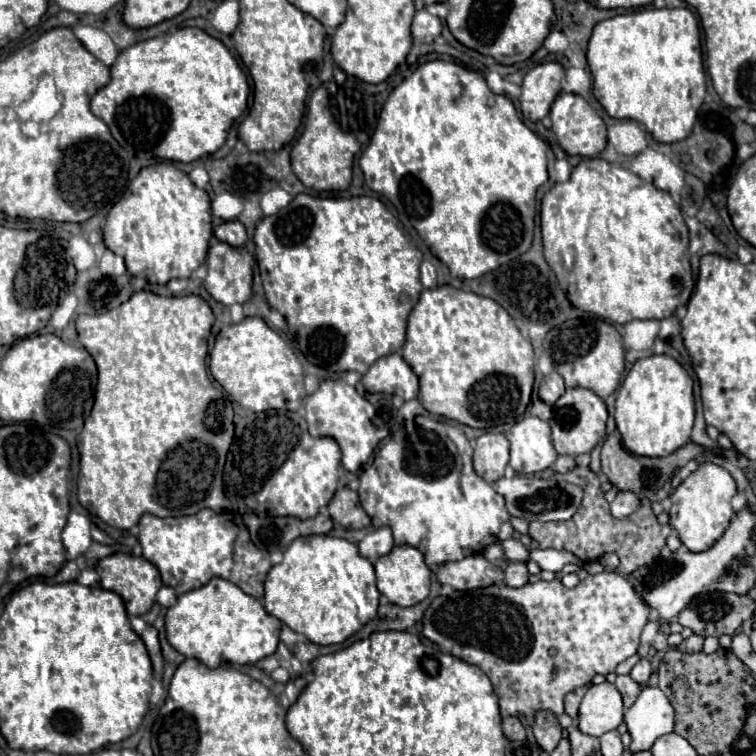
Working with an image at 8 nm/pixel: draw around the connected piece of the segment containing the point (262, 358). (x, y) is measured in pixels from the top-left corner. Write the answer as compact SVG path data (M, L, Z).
M257 316L225 326L217 334L215 346L211 350L209 370L235 402L253 412L297 410L305 398L303 370L297 356L287 342L273 332L263 318Z

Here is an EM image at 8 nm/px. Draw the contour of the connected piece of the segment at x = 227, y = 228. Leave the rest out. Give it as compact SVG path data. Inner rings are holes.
M239 220L221 222L221 224L215 228L215 236L217 236L221 242L227 242L227 244L231 244L231 246L243 246L245 240L247 240L245 226L243 226Z

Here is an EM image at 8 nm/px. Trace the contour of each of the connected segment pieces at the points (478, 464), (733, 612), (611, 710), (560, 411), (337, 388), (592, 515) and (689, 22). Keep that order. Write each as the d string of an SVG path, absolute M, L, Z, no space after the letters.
M503 434L479 436L473 452L473 468L483 480L495 482L503 476L509 462L509 442Z
M709 592L695 596L677 616L681 626L691 628L699 636L733 636L735 630L747 622L755 612L755 604L749 596Z
M591 684L579 706L577 726L589 736L601 736L623 722L623 700L615 684Z
M569 388L553 406L553 418L549 420L553 446L559 454L579 456L591 452L606 436L607 406L587 388Z
M323 380L319 388L305 398L305 418L309 424L311 436L335 438L337 444L341 446L341 464L349 472L359 470L373 454L379 440L390 434L387 427L385 436L383 429L373 426L371 418L365 412L369 404L371 403L364 396L357 394L357 390L343 380Z
M573 468L573 472L565 472L559 478L573 482L583 488L585 498L581 508L575 512L575 516L567 522L531 522L529 524L529 536L539 542L539 548L555 548L555 550L567 550L575 554L581 562L593 562L601 558L607 552L615 552L621 560L617 566L619 574L631 574L633 570L651 564L655 558L659 558L661 550L665 548L665 540L671 534L671 526L661 526L657 522L657 516L651 510L651 502L643 498L641 508L633 512L627 518L615 520L609 512L609 504L603 496L601 484L597 474L593 474L589 468Z
M689 7L645 8L603 20L593 28L587 48L587 62L593 74L593 94L613 118L641 122L657 142L679 142L691 134L697 110L705 98L705 70L701 58L701 38L697 16Z

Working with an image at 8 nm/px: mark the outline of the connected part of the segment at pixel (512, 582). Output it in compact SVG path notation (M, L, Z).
M511 562L505 570L505 584L507 586L525 586L529 582L529 572L527 572L527 566L525 564L517 564L517 562Z

